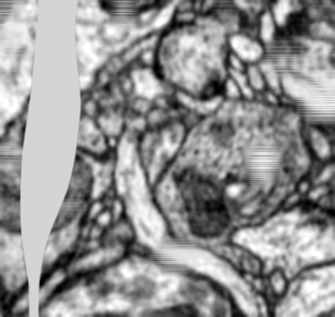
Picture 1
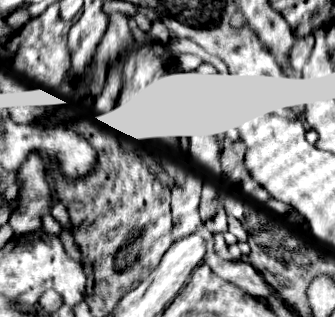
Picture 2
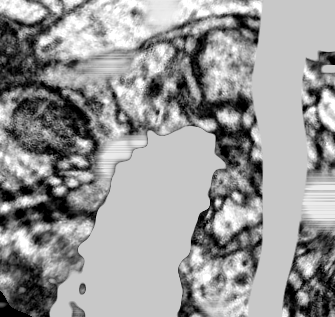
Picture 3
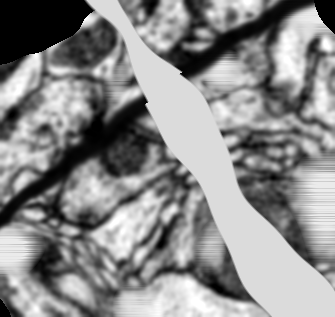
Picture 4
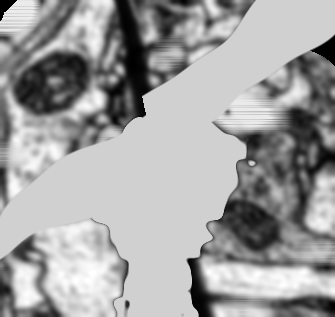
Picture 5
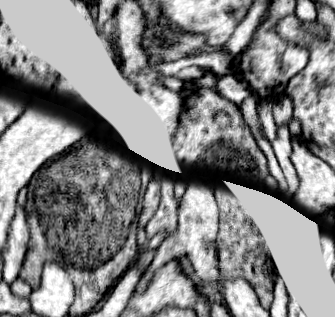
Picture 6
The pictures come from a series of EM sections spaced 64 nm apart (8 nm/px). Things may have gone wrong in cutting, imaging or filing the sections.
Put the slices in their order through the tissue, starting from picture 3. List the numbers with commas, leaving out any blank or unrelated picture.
3, 1, 5, 2, 4, 6

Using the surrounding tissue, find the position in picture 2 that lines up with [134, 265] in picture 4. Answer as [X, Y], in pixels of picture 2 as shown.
[229, 150]

